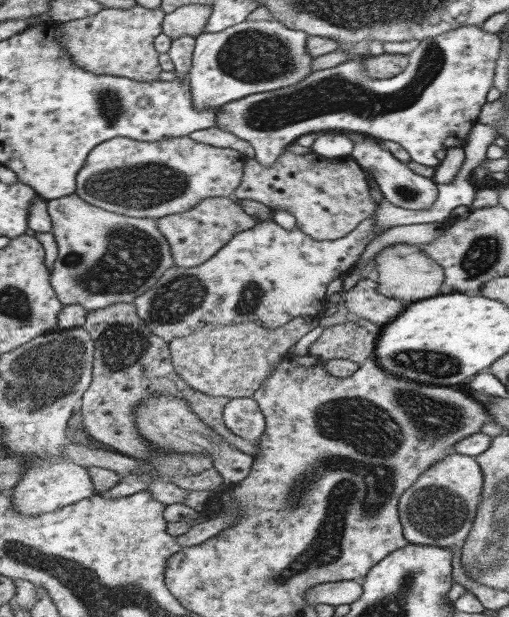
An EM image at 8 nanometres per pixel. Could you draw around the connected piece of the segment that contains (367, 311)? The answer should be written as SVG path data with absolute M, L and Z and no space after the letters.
M359 279L344 293L343 301L348 314L379 327L392 322L410 305L408 301L388 298L376 292L375 279Z

